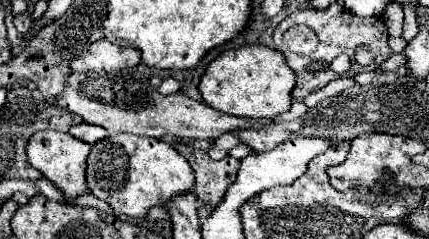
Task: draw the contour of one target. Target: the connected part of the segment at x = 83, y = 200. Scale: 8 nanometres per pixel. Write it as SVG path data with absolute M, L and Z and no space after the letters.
M90 192L80 194L80 196L74 200L74 204L78 204L78 206L94 206L94 208L98 208L98 210L106 212L106 214L114 214L114 210L110 210L110 206L108 206L108 204L104 204L104 200L100 200L100 198L92 196Z

